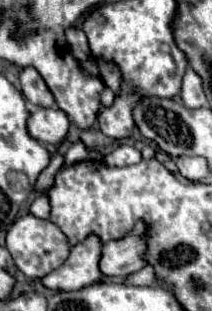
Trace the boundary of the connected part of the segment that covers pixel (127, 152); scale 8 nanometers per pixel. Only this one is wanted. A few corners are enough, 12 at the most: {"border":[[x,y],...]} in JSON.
{"border":[[118,146],[102,158],[106,166],[118,168],[138,164],[140,150]]}

